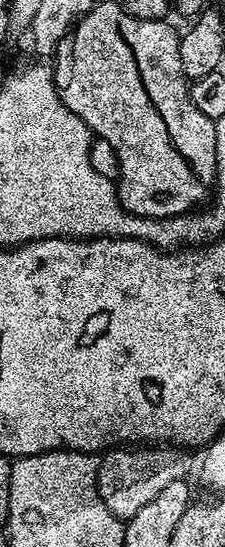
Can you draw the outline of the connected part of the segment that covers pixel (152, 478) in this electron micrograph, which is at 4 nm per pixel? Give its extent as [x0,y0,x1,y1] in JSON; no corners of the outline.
[98,447,190,519]

